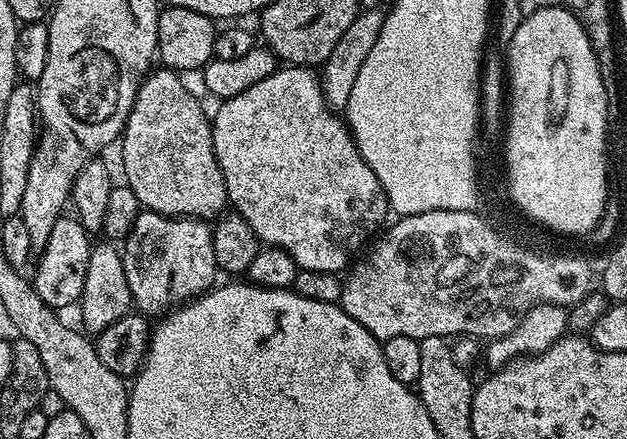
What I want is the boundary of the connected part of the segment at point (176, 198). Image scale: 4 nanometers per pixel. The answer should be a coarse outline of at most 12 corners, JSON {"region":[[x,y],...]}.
{"region":[[180,72],[139,86],[121,136],[140,208],[228,210],[212,120]]}

